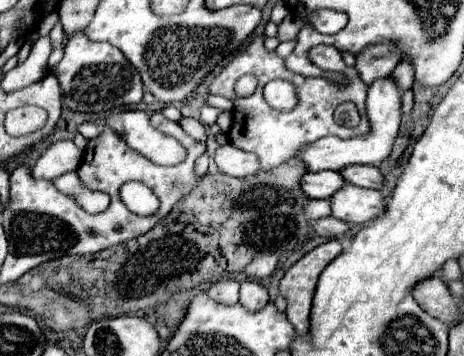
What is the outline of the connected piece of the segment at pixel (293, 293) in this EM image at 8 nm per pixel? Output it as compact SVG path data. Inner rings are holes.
M330 240L330 242L324 242L320 246L316 246L314 250L310 250L306 256L302 256L294 266L288 268L288 272L284 274L284 278L280 280L280 292L286 296L286 302L288 302L288 308L286 308L286 316L288 320L292 322L292 326L296 328L298 336L306 338L308 332L310 332L310 310L312 310L312 298L314 298L314 292L316 292L316 282L322 271L338 254L342 252L342 246L338 240Z

